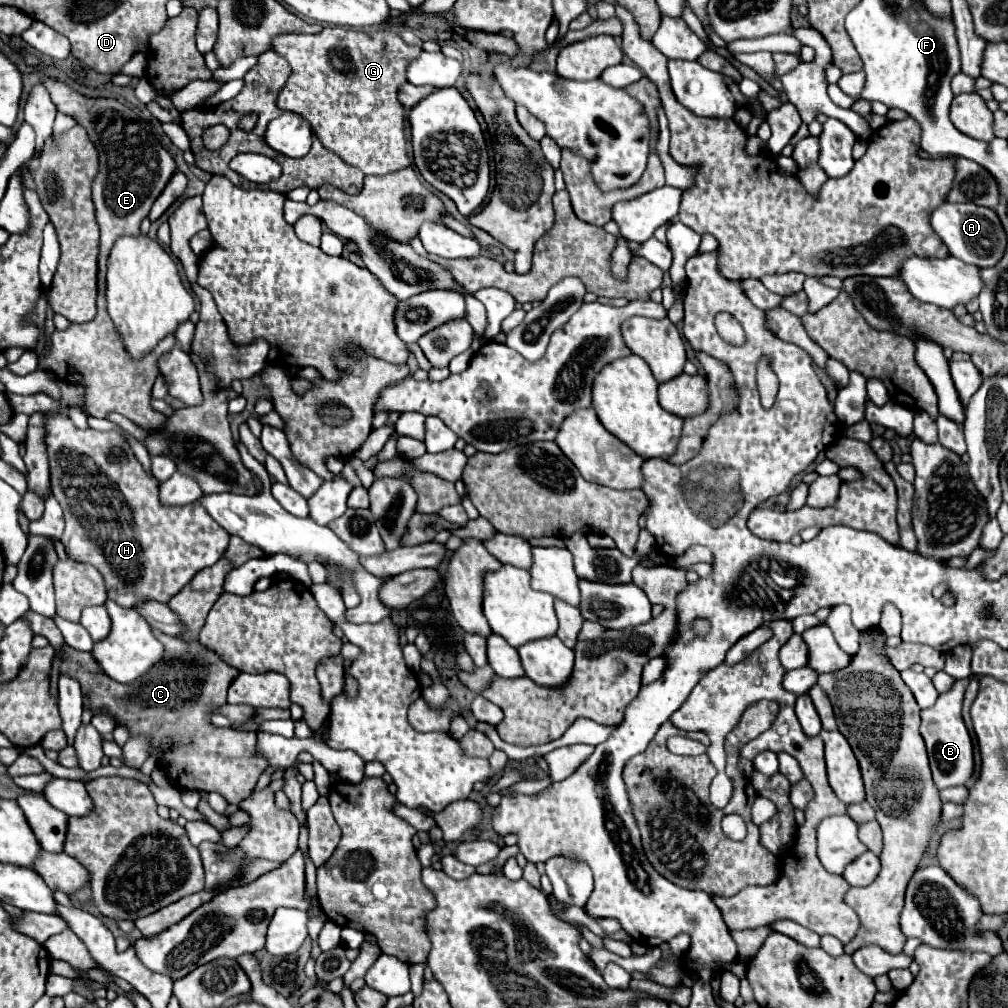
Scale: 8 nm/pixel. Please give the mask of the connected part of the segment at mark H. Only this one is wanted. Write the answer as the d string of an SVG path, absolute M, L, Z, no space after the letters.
M60 411L46 415L44 429L50 463L50 489L64 509L66 519L66 529L60 541L64 543L70 559L90 563L102 573L108 597L120 607L134 609L138 601L146 599L166 603L186 583L190 583L198 571L212 567L224 555L230 535L214 519L210 519L208 511L198 501L183 506L162 505L158 479L138 463L130 443L118 431L78 429L70 417Z

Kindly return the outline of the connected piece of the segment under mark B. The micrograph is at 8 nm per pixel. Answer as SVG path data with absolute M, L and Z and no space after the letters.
M962 679L954 683L954 687L942 695L938 695L934 707L922 709L922 725L920 725L920 735L926 741L928 757L930 757L930 767L934 775L936 787L942 791L946 787L956 787L964 785L974 771L974 753L972 753L972 739L968 735L968 729L962 721L960 709L962 709L962 697L964 689L968 685L968 679Z

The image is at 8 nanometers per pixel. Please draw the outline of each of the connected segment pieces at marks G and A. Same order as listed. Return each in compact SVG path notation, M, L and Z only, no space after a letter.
M324 27L314 35L276 35L270 43L270 49L282 55L292 69L290 79L278 93L278 107L302 115L306 121L310 121L316 137L326 149L334 151L342 157L342 161L358 167L366 175L386 175L412 165L406 149L404 107L398 103L398 89L406 81L408 63L422 51L420 47L404 43L400 35L390 31L364 33L342 27Z
M946 201L932 211L930 223L936 235L946 243L950 255L958 257L964 263L994 267L1004 255L1006 235L1004 235L998 215L992 209L986 209L974 203L948 203Z

